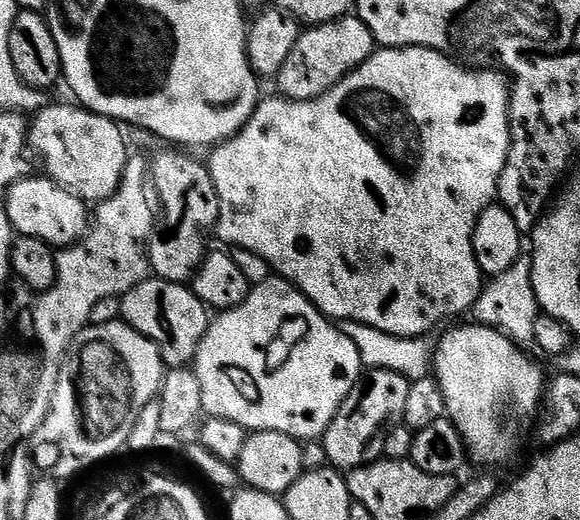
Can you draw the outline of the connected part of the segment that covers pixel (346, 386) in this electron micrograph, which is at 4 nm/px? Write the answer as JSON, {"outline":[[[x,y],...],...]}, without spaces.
{"outline":[[[272,277],[263,283],[254,284],[251,292],[247,295],[247,299],[241,305],[216,314],[210,320],[205,337],[199,346],[199,351],[195,354],[193,369],[197,373],[197,381],[201,381],[203,410],[210,418],[228,419],[237,425],[241,425],[249,433],[252,431],[276,431],[300,441],[322,440],[323,435],[327,432],[329,420],[337,417],[345,397],[349,397],[349,393],[358,385],[365,371],[357,345],[342,332],[341,327],[328,319],[323,312],[317,310],[293,284],[278,277]]]}

